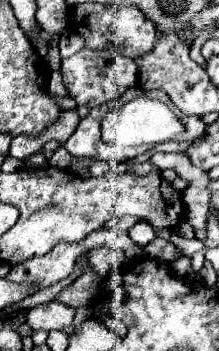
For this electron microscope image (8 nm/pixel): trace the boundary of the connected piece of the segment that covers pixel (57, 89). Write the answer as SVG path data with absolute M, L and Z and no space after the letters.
M51 72L51 78L49 78L49 94L51 96L67 96L67 88L63 86L63 82L61 82L61 76L59 76L59 72Z

